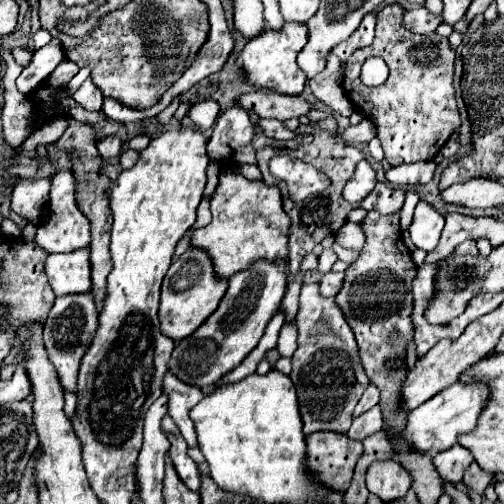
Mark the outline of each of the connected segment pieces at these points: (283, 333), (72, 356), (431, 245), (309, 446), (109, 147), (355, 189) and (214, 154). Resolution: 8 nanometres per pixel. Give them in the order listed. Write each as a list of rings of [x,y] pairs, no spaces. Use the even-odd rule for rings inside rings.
[[[284,324],[284,328],[280,330],[280,338],[278,338],[278,346],[276,346],[280,356],[290,358],[296,350],[296,324]]]
[[[90,292],[84,296],[56,298],[56,302],[48,314],[48,320],[44,324],[44,344],[48,348],[48,358],[52,360],[52,364],[58,370],[60,384],[68,392],[76,394],[76,378],[78,378],[80,360],[86,354],[84,350],[90,348],[90,344],[96,336],[96,330],[98,330],[98,310],[94,306]]]
[[[420,202],[414,212],[414,222],[410,226],[410,238],[416,248],[424,252],[432,252],[438,246],[440,232],[444,228],[444,216],[438,214],[426,202]]]
[[[314,432],[306,436],[306,470],[318,484],[346,492],[354,466],[362,456],[362,442],[336,432]]]
[[[106,136],[102,140],[98,140],[98,152],[102,158],[114,158],[122,152],[122,140],[118,136]]]
[[[362,160],[356,170],[354,170],[354,176],[352,180],[346,184],[344,188],[344,198],[350,202],[350,204],[360,204],[376,186],[376,174],[374,174],[374,168],[370,166],[370,162]]]
[[[234,104],[218,116],[212,128],[212,138],[208,140],[208,154],[210,160],[220,164],[256,164],[256,150],[252,148],[252,122],[246,110]]]

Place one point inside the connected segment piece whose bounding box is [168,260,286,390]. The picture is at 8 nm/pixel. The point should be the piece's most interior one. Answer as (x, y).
(232, 332)

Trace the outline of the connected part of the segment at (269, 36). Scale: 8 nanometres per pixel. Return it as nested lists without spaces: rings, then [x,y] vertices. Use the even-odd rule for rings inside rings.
[[[284,24],[280,32],[268,30],[264,36],[256,36],[256,40],[250,40],[242,52],[238,54],[236,66],[244,72],[244,78],[250,86],[256,88],[270,88],[278,94],[298,96],[306,84],[306,74],[298,68],[296,56],[304,48],[308,40],[308,28],[304,24]]]

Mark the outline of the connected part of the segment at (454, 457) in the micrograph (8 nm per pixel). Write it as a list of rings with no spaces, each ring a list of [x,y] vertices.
[[[454,444],[452,448],[440,452],[432,458],[432,464],[434,464],[436,472],[440,474],[440,478],[446,482],[452,482],[452,484],[462,480],[470,462],[472,462],[472,454],[466,448],[462,448],[460,444]]]

